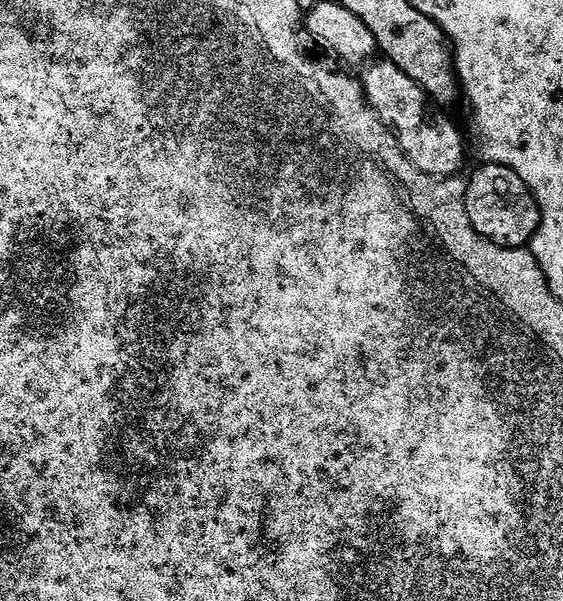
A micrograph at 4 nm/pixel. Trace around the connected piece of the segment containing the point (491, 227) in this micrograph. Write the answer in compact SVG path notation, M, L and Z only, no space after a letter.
M483 163L472 173L467 185L467 212L469 221L483 239L502 247L527 247L537 233L541 213L533 193L509 169L500 163Z

